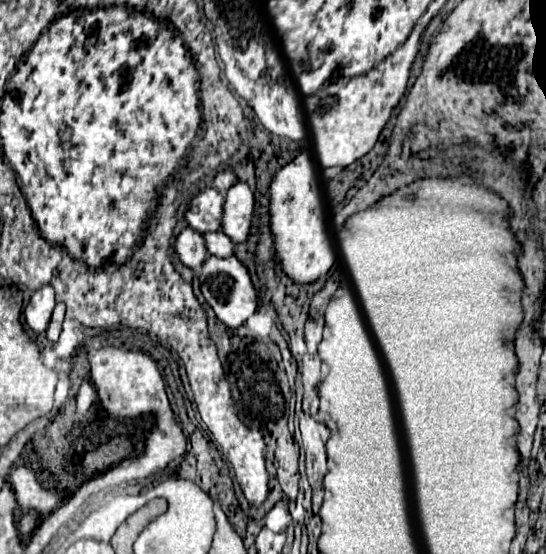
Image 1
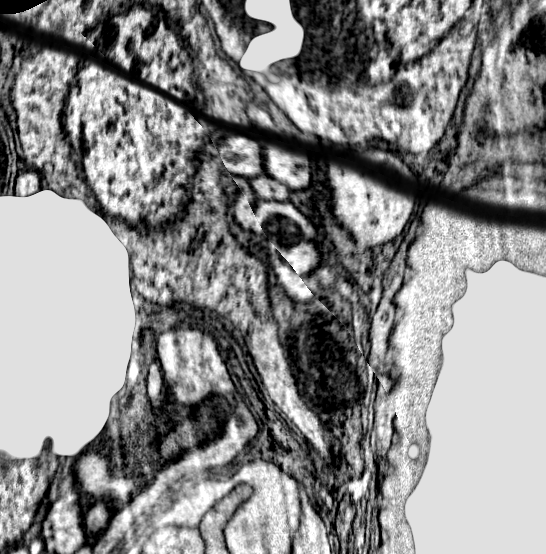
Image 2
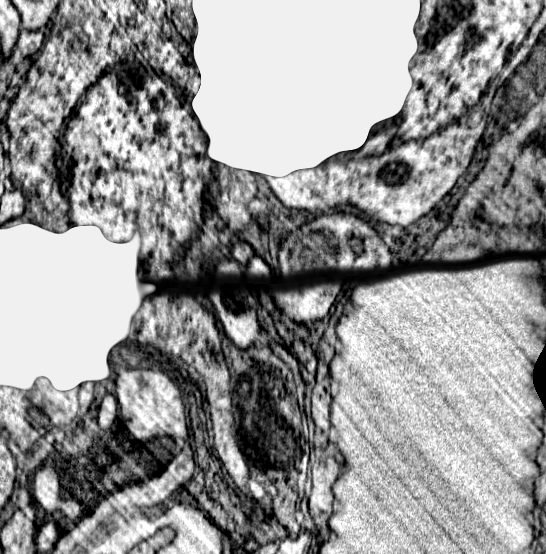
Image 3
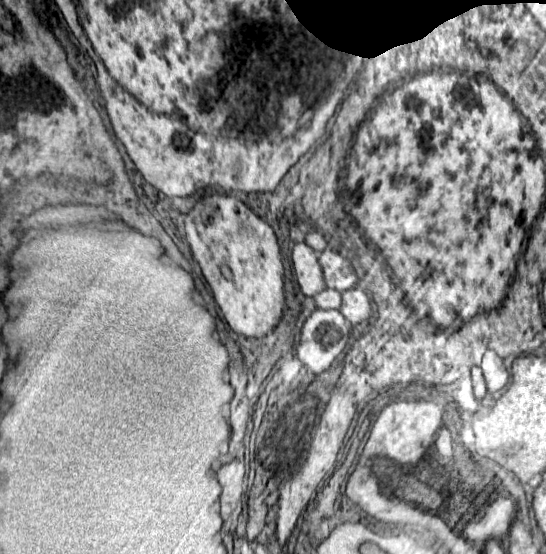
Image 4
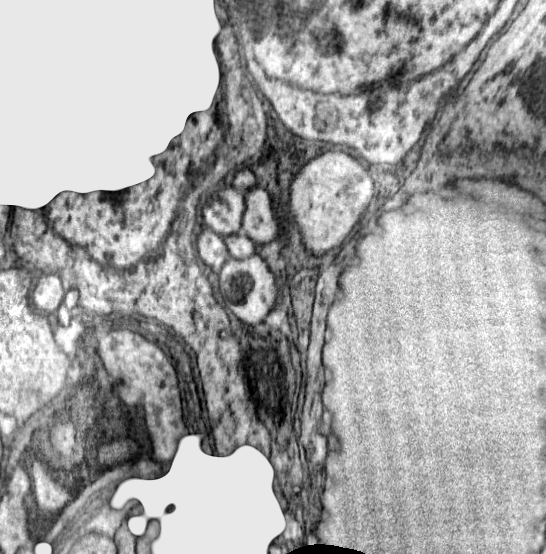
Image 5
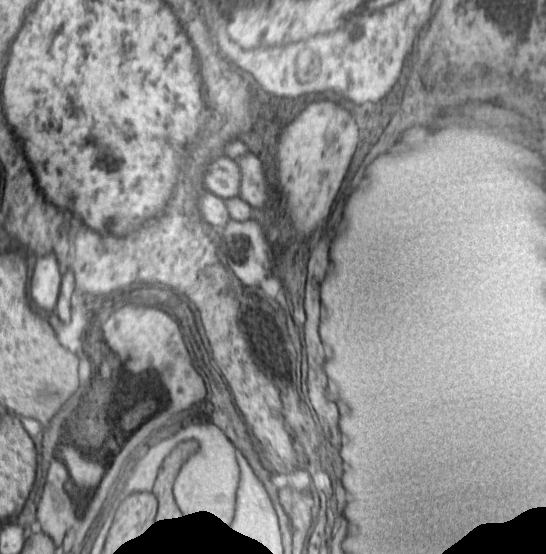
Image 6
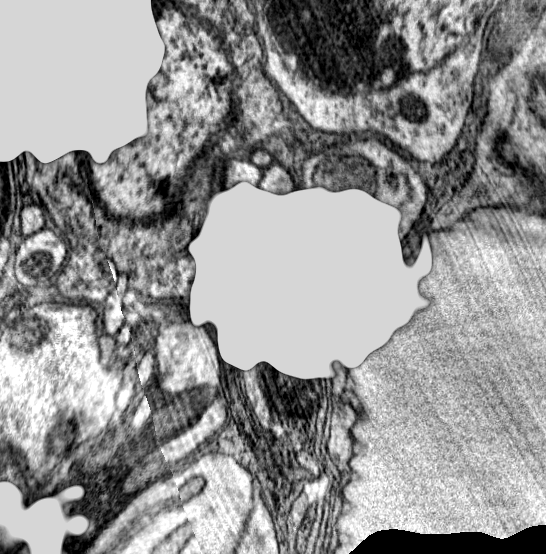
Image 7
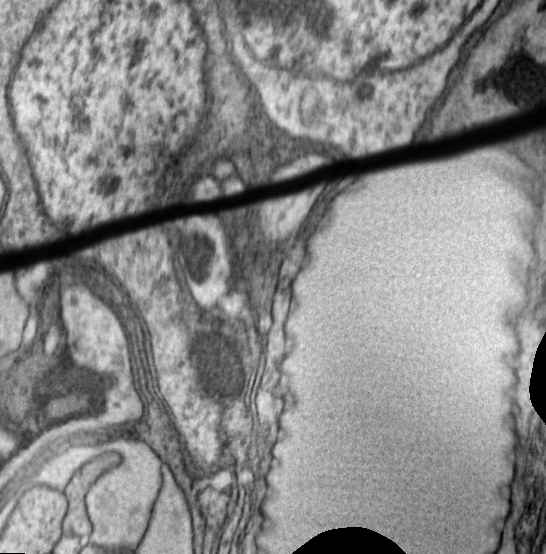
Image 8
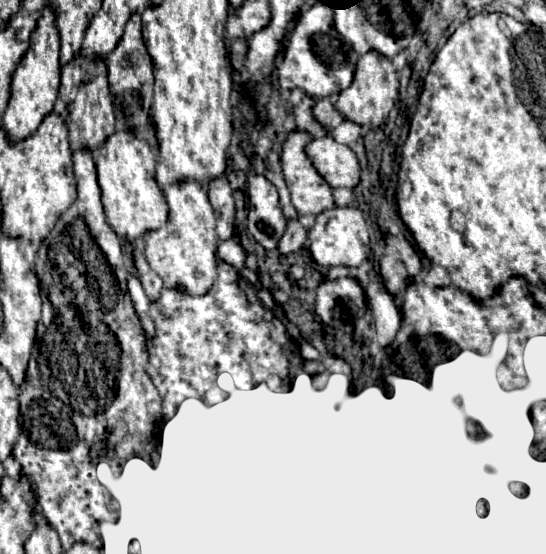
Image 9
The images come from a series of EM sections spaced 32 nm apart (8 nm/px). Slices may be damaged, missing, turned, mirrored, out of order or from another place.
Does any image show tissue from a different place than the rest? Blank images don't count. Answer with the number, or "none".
9

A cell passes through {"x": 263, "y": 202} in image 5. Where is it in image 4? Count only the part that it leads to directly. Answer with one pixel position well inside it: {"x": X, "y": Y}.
{"x": 309, "y": 275}

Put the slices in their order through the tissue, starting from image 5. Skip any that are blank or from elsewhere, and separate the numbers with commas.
5, 6, 8, 1, 4, 2, 3, 7

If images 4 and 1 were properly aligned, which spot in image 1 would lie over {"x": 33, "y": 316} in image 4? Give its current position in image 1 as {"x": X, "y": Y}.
{"x": 488, "y": 297}

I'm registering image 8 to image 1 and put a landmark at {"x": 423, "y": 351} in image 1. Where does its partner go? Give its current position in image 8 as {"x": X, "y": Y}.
{"x": 426, "y": 314}

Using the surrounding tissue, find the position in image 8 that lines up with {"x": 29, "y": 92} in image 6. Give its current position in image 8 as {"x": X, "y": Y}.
{"x": 36, "y": 100}

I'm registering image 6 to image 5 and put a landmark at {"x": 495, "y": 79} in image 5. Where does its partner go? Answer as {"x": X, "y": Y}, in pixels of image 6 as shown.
{"x": 461, "y": 3}

